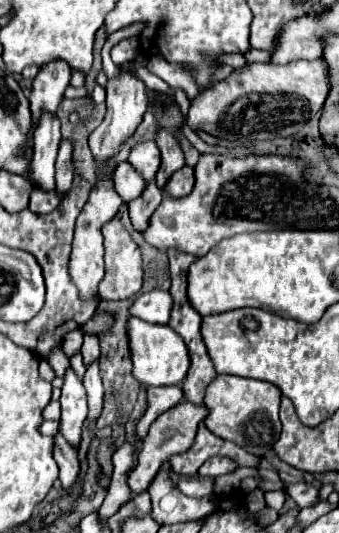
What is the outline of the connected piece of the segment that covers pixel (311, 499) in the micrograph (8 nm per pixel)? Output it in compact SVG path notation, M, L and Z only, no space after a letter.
M306 482L286 484L286 492L300 508L308 508L308 506L318 504L318 490L314 486L308 486Z

